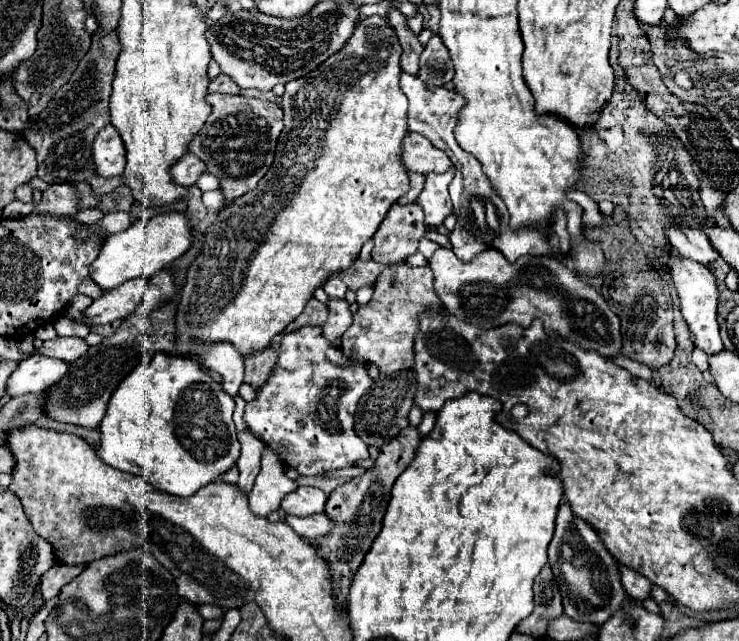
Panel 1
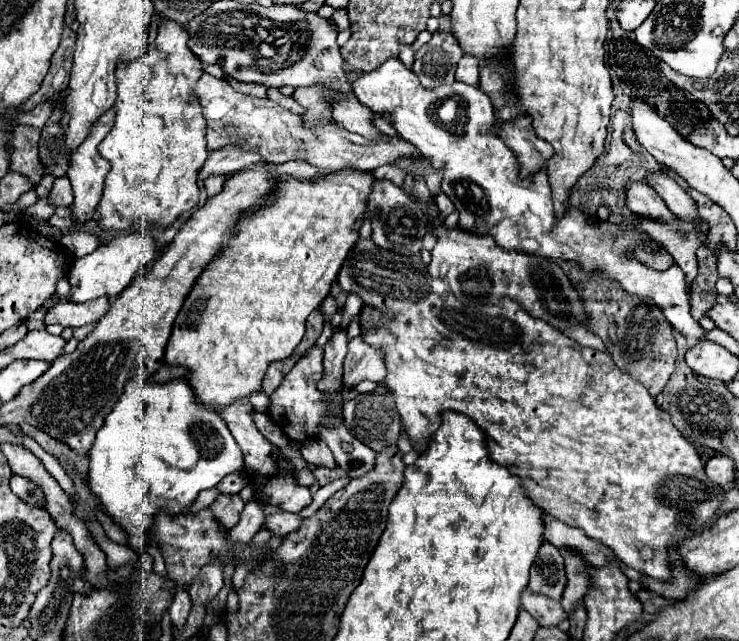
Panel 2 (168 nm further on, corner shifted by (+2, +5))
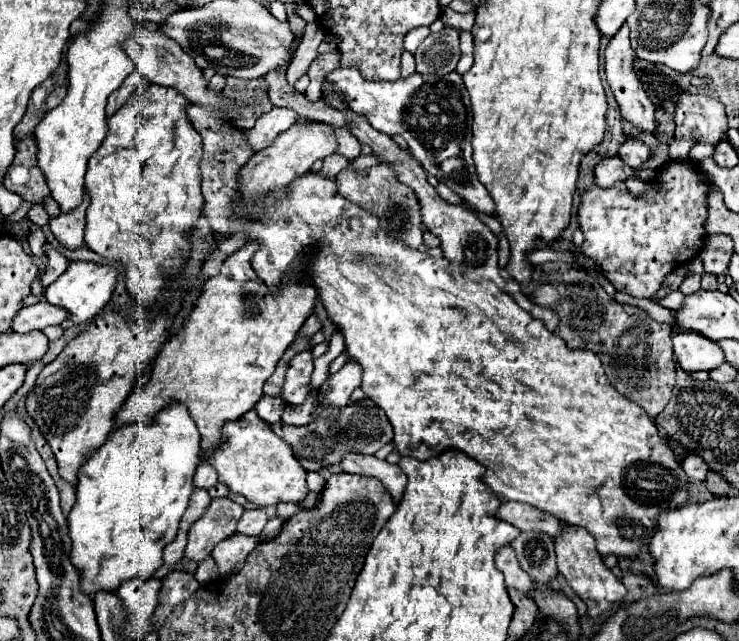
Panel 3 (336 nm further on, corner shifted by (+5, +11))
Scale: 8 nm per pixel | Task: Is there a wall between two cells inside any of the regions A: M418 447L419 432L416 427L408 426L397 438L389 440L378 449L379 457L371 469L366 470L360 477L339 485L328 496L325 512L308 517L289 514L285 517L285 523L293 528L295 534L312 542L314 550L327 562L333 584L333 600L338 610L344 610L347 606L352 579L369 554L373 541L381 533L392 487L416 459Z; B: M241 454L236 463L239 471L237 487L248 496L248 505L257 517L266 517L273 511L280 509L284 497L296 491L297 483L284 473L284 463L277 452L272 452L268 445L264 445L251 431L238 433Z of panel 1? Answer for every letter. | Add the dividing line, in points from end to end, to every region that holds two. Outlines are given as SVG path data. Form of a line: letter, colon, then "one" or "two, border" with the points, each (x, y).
A: two, border (325, 512), (324, 514), (333, 524), (333, 527), (327, 534), (318, 536), (311, 541)
B: two, border (264, 445), (260, 457), (259, 471), (254, 478), (248, 496)

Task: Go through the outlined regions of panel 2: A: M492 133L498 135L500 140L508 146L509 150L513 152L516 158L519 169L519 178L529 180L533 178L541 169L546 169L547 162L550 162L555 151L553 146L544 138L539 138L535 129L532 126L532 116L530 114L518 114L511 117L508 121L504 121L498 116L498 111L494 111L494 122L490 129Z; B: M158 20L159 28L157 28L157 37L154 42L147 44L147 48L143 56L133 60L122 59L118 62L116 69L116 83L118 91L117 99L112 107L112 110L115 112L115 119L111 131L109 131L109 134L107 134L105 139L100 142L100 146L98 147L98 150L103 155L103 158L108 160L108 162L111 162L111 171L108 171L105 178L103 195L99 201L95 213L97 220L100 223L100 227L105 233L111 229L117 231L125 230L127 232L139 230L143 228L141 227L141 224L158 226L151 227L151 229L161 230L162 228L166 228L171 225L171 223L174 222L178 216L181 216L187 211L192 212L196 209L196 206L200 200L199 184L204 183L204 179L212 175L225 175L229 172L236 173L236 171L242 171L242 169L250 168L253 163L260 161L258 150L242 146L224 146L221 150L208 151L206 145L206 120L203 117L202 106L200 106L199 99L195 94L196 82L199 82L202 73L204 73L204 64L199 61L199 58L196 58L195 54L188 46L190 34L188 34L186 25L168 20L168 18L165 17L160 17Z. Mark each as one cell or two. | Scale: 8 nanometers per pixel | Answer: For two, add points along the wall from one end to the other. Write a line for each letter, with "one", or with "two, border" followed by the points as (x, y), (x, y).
A: one
B: two, border (208, 151), (202, 166), (196, 174), (196, 179), (199, 183)

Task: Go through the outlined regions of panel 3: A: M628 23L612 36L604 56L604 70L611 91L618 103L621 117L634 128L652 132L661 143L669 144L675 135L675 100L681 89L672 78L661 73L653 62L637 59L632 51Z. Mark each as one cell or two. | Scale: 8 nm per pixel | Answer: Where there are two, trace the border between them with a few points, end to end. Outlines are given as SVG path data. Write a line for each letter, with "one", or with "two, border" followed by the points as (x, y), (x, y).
A: two, border (637, 59), (634, 62), (635, 72), (654, 106), (656, 125), (653, 132)

